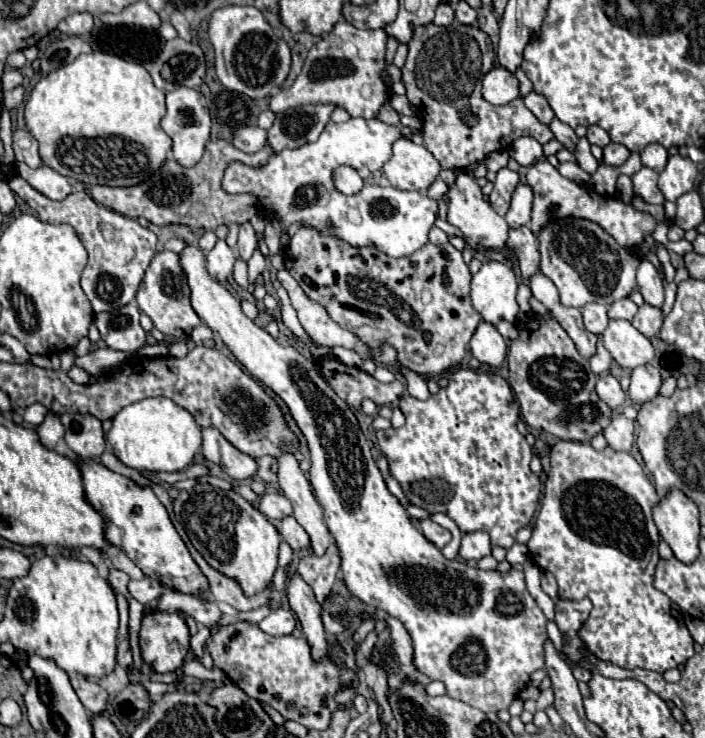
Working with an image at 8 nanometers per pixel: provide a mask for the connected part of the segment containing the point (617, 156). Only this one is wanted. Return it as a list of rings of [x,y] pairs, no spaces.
[[[607,144],[603,148],[603,162],[609,166],[621,166],[629,158],[629,150],[623,144]]]

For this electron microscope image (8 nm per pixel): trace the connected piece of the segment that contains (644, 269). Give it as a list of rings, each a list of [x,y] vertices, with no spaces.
[[[647,258],[641,260],[641,264],[637,268],[637,284],[649,306],[655,306],[655,308],[663,306],[663,282],[659,280],[657,270],[653,268],[653,264]]]

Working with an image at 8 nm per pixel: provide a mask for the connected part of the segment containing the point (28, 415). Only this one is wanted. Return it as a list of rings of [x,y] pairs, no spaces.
[[[35,402],[35,404],[31,404],[31,406],[27,406],[27,408],[25,408],[25,412],[23,412],[23,418],[25,418],[27,422],[31,422],[31,424],[39,426],[39,424],[43,422],[45,414],[47,414],[47,408],[45,408],[43,404]]]

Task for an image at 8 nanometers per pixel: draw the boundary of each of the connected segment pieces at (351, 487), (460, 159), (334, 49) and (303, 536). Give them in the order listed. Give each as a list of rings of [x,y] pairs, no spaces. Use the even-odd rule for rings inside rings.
[[[187,246],[181,252],[181,264],[191,286],[193,310],[221,336],[225,346],[249,370],[249,374],[263,386],[271,388],[287,404],[293,420],[303,432],[311,454],[309,480],[317,502],[323,506],[323,520],[339,548],[347,590],[367,606],[373,604],[377,610],[403,622],[413,640],[413,666],[431,680],[441,680],[449,698],[471,704],[481,712],[507,710],[517,694],[527,686],[529,676],[537,668],[543,668],[543,636],[547,636],[547,618],[527,592],[523,572],[511,570],[501,574],[499,570],[481,570],[475,562],[447,560],[441,550],[415,528],[405,506],[387,490],[355,414],[347,402],[333,392],[317,366],[293,346],[281,346],[267,330],[249,320],[241,310],[241,302],[209,276],[205,270],[205,256],[199,248]]]
[[[453,22],[447,28],[427,24],[423,28],[415,28],[415,32],[413,32],[413,38],[409,42],[407,62],[401,68],[401,72],[403,72],[401,80],[407,88],[407,98],[415,110],[415,114],[423,120],[421,134],[425,140],[425,148],[439,160],[443,170],[465,172],[471,164],[483,162],[489,152],[507,150],[511,146],[511,142],[519,136],[533,136],[541,144],[547,144],[549,140],[555,138],[553,132],[549,130],[549,126],[543,126],[543,124],[539,124],[539,120],[535,120],[531,110],[523,104],[523,100],[517,98],[505,106],[493,106],[483,100],[481,80],[483,80],[483,74],[487,74],[493,68],[493,58],[495,58],[495,54],[493,54],[491,40],[477,26],[463,26],[459,22]],[[463,90],[469,90],[469,94],[465,98],[463,98]],[[459,102],[465,102],[467,112],[471,112],[471,116],[473,116],[471,122],[469,122],[469,118],[463,116]]]
[[[339,20],[335,28],[309,50],[295,84],[271,96],[271,110],[277,114],[293,108],[295,104],[333,102],[345,108],[353,118],[373,118],[387,98],[387,86],[381,80],[381,72],[385,70],[385,42],[387,34],[381,28],[357,30],[349,22]]]
[[[287,516],[281,520],[281,536],[287,540],[287,544],[295,552],[303,552],[311,548],[311,538],[307,536],[305,528],[293,516]]]

